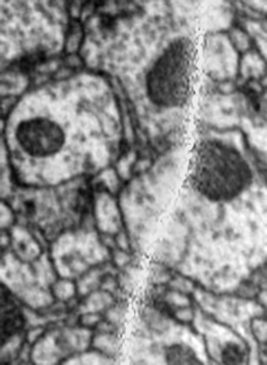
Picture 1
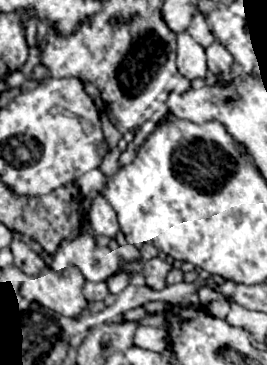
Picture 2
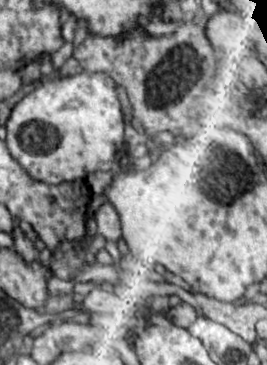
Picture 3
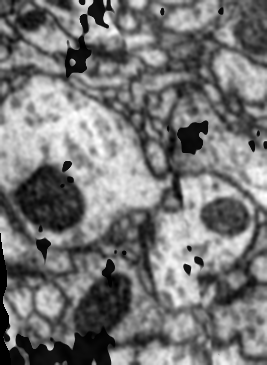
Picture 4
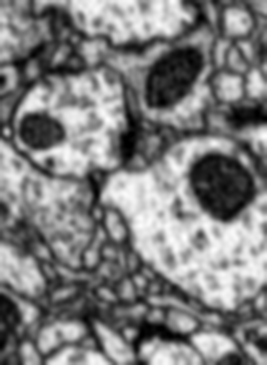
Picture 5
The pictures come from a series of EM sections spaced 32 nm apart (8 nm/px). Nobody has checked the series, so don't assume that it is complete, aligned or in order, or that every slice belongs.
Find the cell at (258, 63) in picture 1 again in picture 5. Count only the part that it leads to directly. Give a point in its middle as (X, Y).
(255, 86)

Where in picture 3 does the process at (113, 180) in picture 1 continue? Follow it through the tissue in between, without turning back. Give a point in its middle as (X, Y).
(98, 183)

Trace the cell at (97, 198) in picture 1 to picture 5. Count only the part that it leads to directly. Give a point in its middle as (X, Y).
(114, 224)

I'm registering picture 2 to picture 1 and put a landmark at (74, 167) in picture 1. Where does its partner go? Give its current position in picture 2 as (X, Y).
(60, 173)

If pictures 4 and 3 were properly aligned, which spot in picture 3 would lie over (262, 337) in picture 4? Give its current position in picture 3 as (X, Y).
(8, 16)

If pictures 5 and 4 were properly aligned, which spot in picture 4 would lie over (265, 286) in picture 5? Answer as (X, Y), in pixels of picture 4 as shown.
(0, 99)

